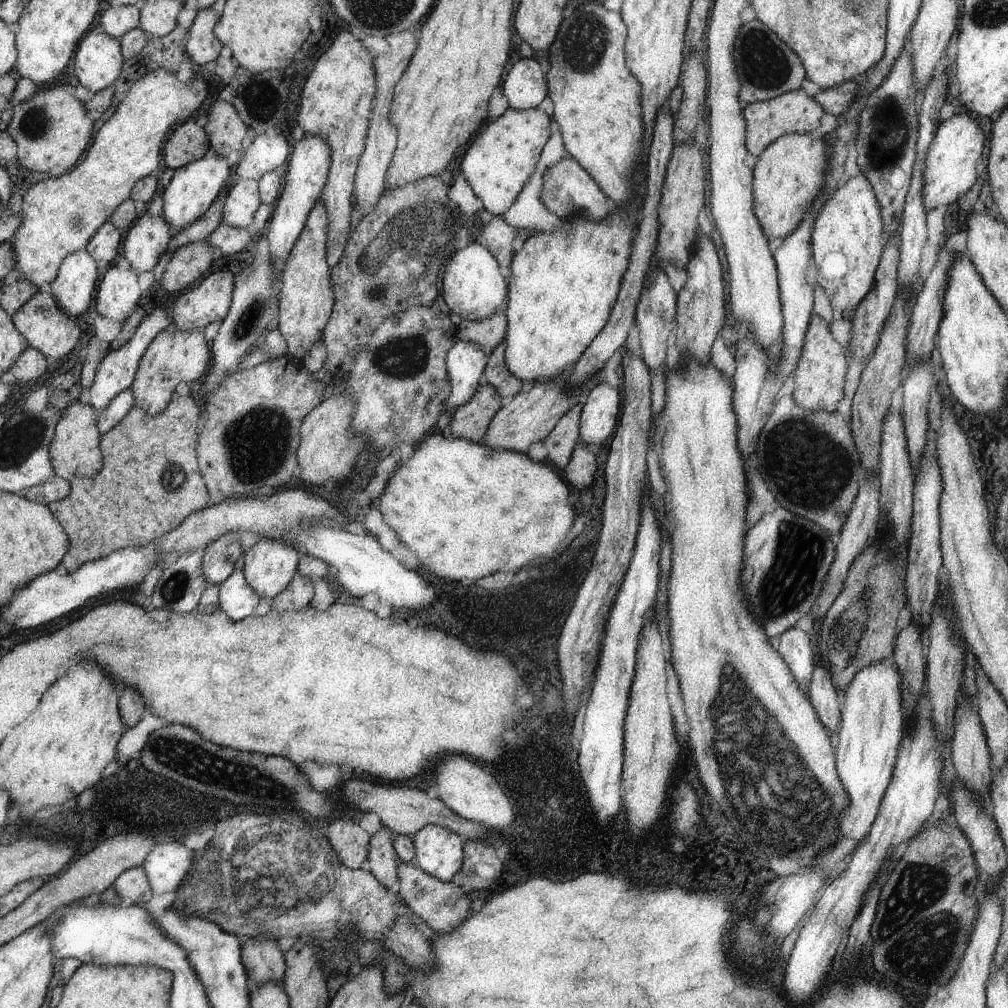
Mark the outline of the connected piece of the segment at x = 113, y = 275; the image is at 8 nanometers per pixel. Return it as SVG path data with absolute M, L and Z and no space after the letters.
M113 266L100 280L99 295L96 296L96 314L123 323L132 310L135 310L136 302L140 300L142 290L138 286L134 270L126 268L121 270Z

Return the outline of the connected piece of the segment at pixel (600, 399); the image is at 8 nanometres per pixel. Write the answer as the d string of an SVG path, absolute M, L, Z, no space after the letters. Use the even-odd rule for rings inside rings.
M598 386L588 392L580 418L579 440L590 448L600 448L614 432L620 410L620 394L610 386Z

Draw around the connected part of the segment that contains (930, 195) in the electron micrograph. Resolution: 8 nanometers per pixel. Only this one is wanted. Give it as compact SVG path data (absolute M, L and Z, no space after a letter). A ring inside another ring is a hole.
M959 109L952 118L941 121L923 160L925 164L922 198L923 205L928 211L956 202L976 184L976 162L982 156L986 136L978 122L967 113Z

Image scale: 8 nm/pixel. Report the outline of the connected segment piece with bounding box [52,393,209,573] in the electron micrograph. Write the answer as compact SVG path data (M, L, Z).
M178 393L175 394L168 406L156 416L150 416L147 412L144 412L143 408L132 407L130 412L111 430L103 436L103 453L104 453L104 472L100 472L100 476L96 476L94 480L86 480L84 477L72 476L68 480L71 484L70 494L59 500L58 502L52 502L52 512L56 512L56 516L60 516L60 524L67 531L67 535L70 537L70 550L64 555L63 564L66 568L66 572L76 572L78 567L82 567L84 563L88 561L95 561L103 559L108 556L111 552L117 551L118 549L125 548L136 548L145 547L150 543L154 543L156 539L166 535L170 531L174 531L176 527L184 522L187 516L195 514L195 512L202 511L208 504L208 491L207 486L204 486L203 476L200 476L198 470L199 460L196 460L196 446L198 444L198 436L196 436L196 420L200 416L200 406L198 402L192 398L192 395L180 396Z

